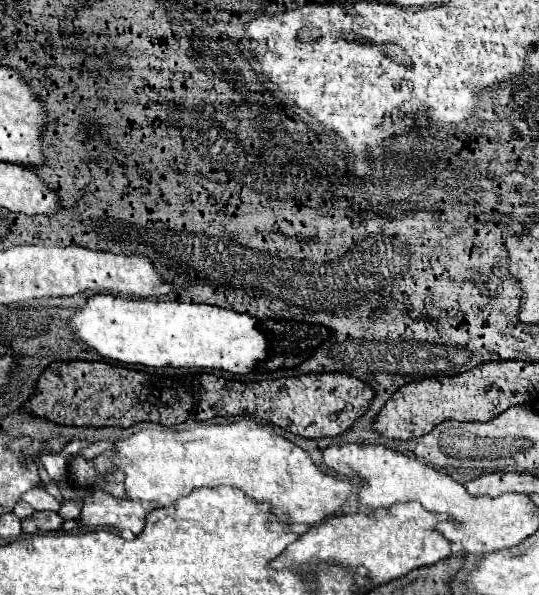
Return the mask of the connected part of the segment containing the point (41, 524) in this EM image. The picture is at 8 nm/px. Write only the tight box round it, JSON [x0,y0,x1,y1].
[23,512,63,534]

